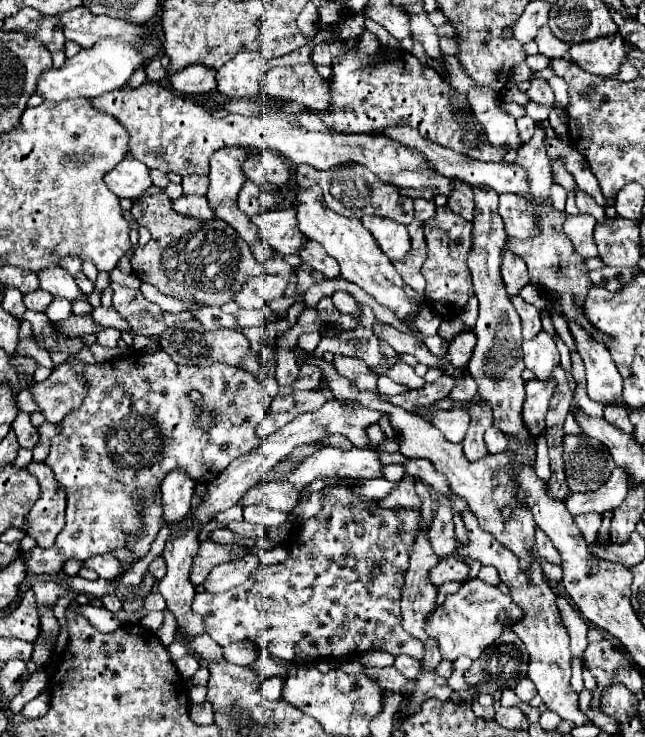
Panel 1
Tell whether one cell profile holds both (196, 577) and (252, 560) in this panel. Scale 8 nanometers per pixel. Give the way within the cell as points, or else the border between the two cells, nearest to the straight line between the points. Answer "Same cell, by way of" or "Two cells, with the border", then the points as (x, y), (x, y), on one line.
Two cells, with the border (203, 585), (208, 580), (212, 569), (224, 563), (245, 558), (249, 551)

